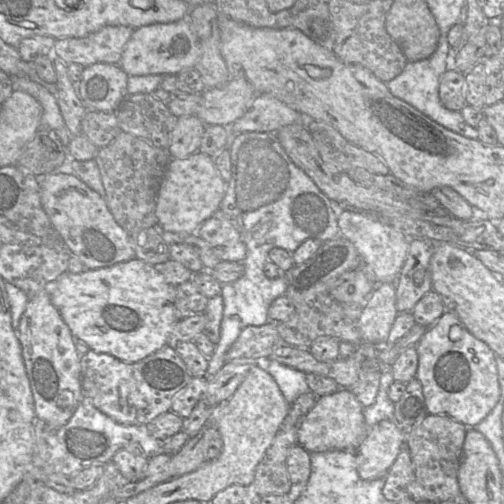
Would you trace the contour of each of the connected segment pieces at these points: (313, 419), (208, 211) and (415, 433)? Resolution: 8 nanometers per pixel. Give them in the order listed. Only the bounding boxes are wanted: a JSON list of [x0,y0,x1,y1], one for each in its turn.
[[297,387,369,453],[156,151,226,234],[405,415,467,502]]

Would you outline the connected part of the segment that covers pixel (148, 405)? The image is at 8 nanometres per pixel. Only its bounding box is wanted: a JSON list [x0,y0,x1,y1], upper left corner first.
[80,344,192,425]

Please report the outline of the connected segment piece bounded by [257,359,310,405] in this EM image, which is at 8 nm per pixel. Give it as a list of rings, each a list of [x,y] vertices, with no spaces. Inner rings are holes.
[[[270,359],[258,361],[257,364],[271,374],[289,405],[310,391],[305,372]]]

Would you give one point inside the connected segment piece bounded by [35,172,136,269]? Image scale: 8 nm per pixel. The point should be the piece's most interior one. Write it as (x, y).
(79, 214)

